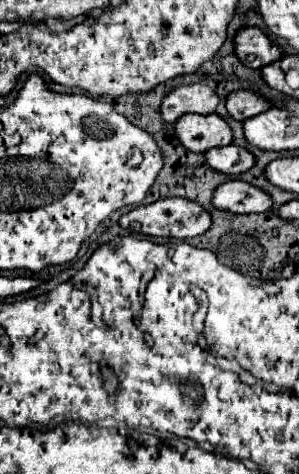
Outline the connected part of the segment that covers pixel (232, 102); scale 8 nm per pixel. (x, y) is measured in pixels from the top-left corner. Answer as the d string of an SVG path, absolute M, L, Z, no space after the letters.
M238 90L238 92L230 92L226 96L226 110L234 120L246 120L252 118L260 112L266 112L272 104L268 100L264 100L260 94L250 92L250 90Z

